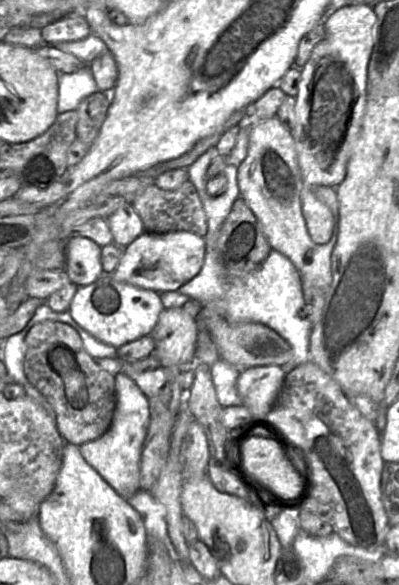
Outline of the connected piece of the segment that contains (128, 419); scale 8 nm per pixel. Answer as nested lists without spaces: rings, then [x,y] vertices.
[[[123,373],[115,376],[116,407],[109,429],[99,438],[79,446],[84,459],[124,499],[141,490],[140,459],[150,421],[149,399]]]

